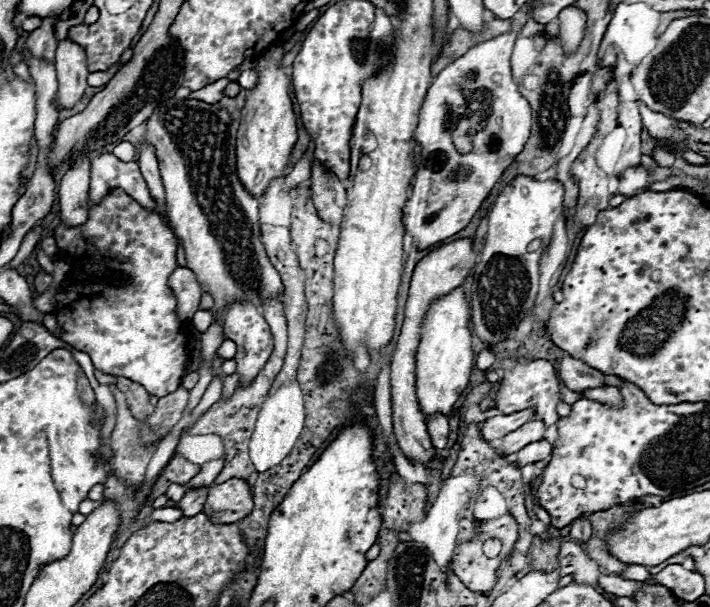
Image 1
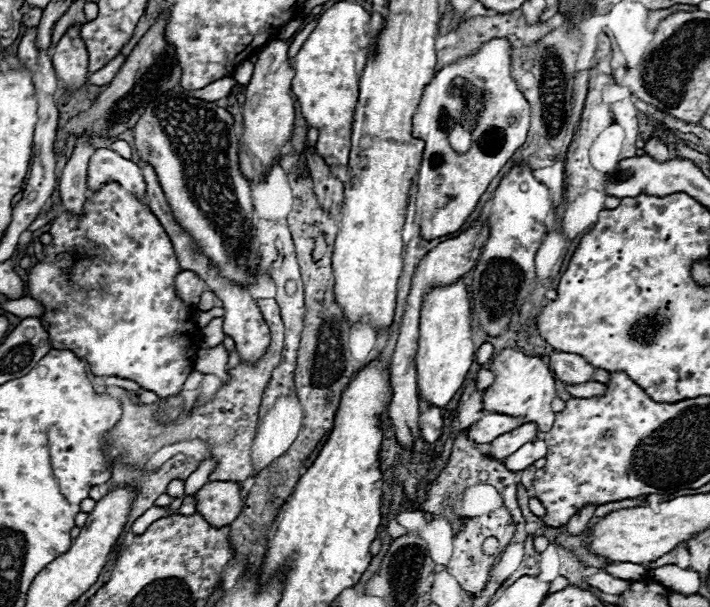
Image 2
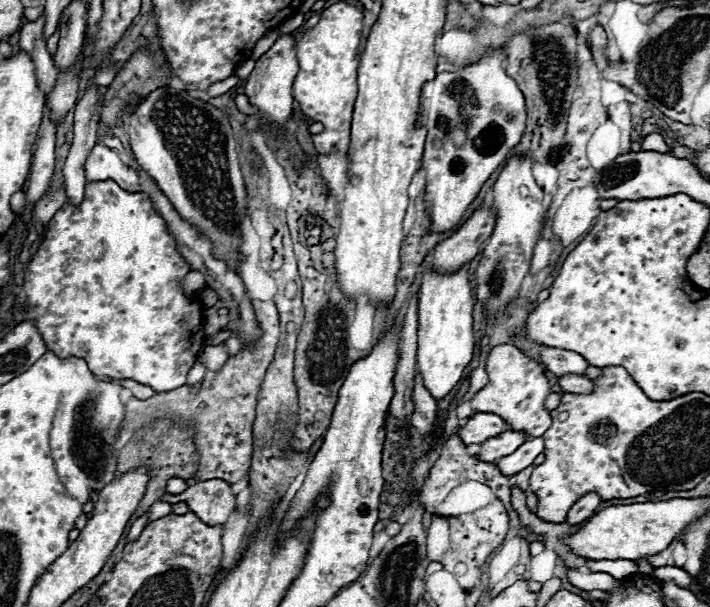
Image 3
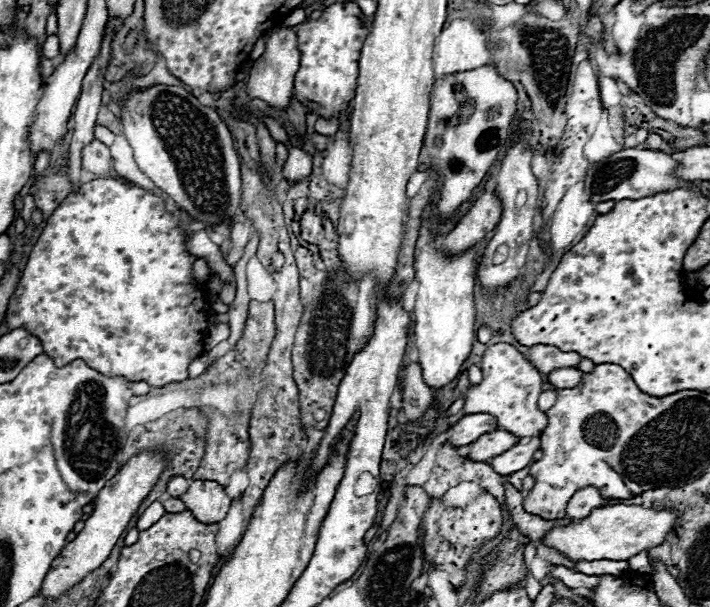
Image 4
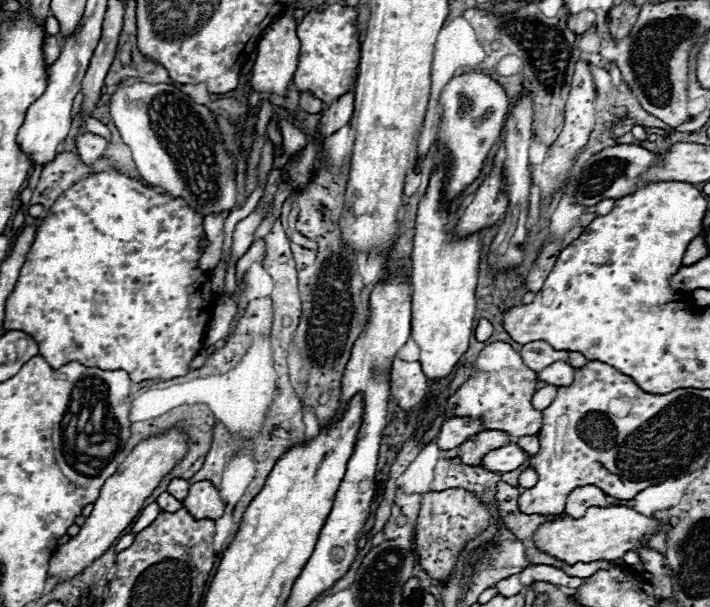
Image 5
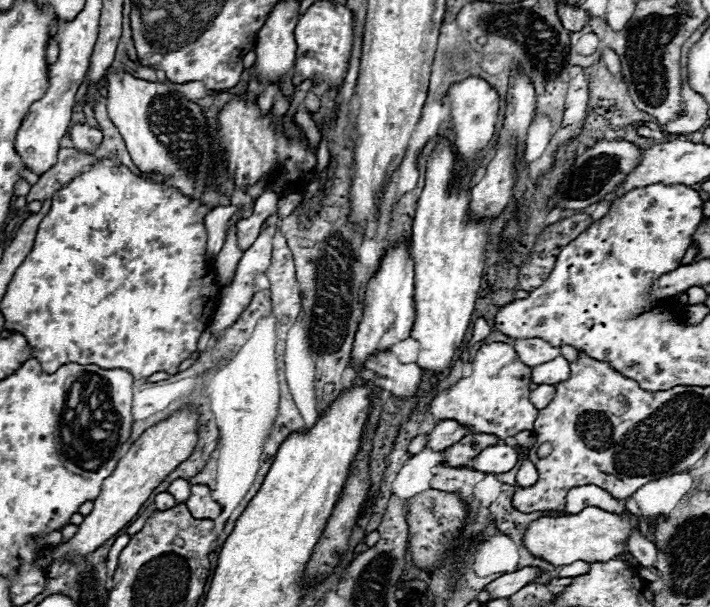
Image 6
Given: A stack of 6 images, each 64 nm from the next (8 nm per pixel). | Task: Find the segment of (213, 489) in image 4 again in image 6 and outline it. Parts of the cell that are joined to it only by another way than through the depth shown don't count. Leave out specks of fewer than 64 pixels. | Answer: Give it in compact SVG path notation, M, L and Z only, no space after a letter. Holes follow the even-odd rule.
M202 484L192 486L192 496L186 500L186 506L188 506L190 514L200 520L214 520L222 512L222 506L216 500L212 500L210 488L202 486Z

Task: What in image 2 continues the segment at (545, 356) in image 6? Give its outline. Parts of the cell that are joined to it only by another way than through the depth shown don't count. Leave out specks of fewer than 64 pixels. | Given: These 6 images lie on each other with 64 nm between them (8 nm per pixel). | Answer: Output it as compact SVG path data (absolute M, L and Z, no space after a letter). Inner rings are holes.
M558 350L550 354L550 368L554 370L556 378L566 384L582 384L586 380L592 380L594 372L594 366L590 366L582 356Z

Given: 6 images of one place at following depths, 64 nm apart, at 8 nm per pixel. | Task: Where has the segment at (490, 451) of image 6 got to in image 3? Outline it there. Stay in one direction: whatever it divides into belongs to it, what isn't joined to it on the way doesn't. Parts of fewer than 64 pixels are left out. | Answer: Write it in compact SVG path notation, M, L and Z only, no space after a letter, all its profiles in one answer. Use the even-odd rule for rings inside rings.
M532 438L532 440L526 440L516 452L508 454L508 456L502 456L500 460L496 460L496 466L500 468L502 474L506 476L512 476L512 474L518 474L520 470L528 468L534 458L538 454L542 454L544 450L544 444L542 444L542 438Z

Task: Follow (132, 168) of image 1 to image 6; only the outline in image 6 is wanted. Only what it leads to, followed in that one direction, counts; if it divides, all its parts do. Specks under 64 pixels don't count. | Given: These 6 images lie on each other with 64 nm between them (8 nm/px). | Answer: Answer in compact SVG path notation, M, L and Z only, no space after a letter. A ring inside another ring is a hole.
M74 124L70 128L70 138L78 150L92 152L102 142L102 132L96 128L90 128L88 124Z

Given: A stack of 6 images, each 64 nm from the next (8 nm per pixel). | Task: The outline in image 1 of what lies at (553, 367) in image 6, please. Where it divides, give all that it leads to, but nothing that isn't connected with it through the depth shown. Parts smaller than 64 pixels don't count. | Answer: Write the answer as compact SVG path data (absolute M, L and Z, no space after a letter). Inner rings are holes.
M614 386L588 388L588 390L582 390L580 396L588 398L588 400L598 400L598 402L604 402L604 404L622 404L622 398L618 396L618 388L614 388Z

